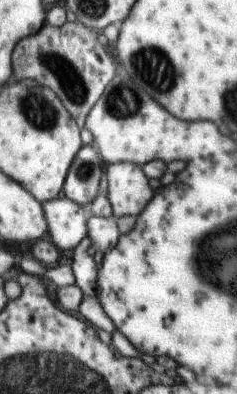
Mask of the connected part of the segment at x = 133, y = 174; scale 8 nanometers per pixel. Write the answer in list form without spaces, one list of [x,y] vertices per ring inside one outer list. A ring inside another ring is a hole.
[[[115,163],[106,168],[106,173],[108,201],[112,203],[114,217],[140,218],[157,191],[152,189],[143,168],[134,163]]]

